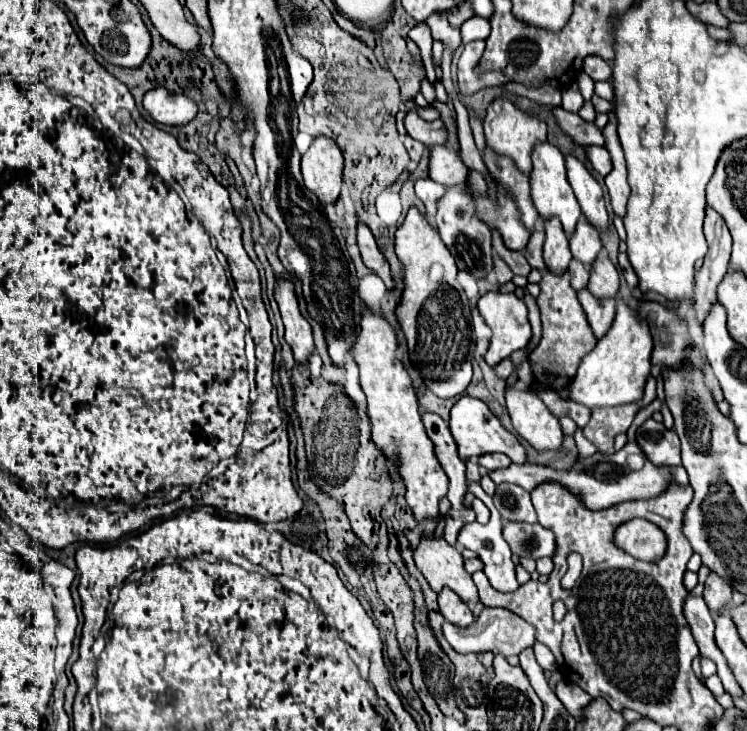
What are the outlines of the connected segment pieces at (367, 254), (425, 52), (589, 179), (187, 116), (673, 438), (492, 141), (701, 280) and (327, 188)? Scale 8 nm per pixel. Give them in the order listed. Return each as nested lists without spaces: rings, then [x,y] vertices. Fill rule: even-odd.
[[[359,224],[357,228],[357,244],[361,250],[361,258],[365,262],[365,266],[369,270],[373,270],[387,286],[387,290],[395,288],[395,282],[391,278],[391,270],[389,270],[389,262],[385,260],[385,256],[381,254],[381,250],[375,244],[375,238],[371,234],[371,230],[365,224]]]
[[[417,24],[413,30],[411,30],[411,40],[419,46],[421,50],[421,58],[423,58],[423,64],[425,64],[425,70],[433,72],[433,60],[431,60],[431,44],[433,44],[433,38],[431,38],[431,32],[427,28],[427,24]]]
[[[565,156],[567,164],[567,180],[583,208],[583,214],[587,220],[597,226],[599,230],[605,230],[609,224],[609,214],[603,202],[603,190],[599,182],[591,176],[591,172],[585,168],[583,162],[579,162],[575,156]]]
[[[155,88],[143,98],[145,110],[155,122],[165,126],[185,126],[197,116],[197,104],[185,94],[171,94],[167,88]]]
[[[647,418],[637,428],[637,444],[655,466],[679,466],[681,444],[675,430],[667,430],[661,422]]]
[[[499,96],[487,108],[487,116],[485,116],[485,138],[487,138],[487,144],[497,154],[511,156],[515,160],[515,164],[519,166],[519,170],[523,174],[529,174],[531,172],[531,150],[533,150],[535,142],[547,140],[547,126],[545,126],[543,120],[539,120],[539,118],[529,116],[527,112],[523,112],[507,96]]]
[[[707,208],[703,230],[709,250],[705,254],[701,270],[695,274],[695,288],[693,288],[693,312],[699,324],[705,322],[709,308],[717,302],[715,288],[729,270],[729,254],[731,254],[729,230],[725,228],[725,222],[713,208]]]
[[[315,138],[309,152],[301,158],[305,186],[315,192],[323,206],[335,204],[343,184],[343,156],[337,144],[329,138]]]

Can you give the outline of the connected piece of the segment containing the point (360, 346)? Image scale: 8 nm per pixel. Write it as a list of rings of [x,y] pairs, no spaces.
[[[363,306],[359,334],[353,344],[353,356],[355,362],[359,364],[359,380],[367,396],[373,440],[385,454],[393,454],[393,452],[397,454],[399,472],[407,488],[405,498],[415,514],[415,520],[417,522],[425,522],[427,518],[439,520],[439,500],[447,494],[447,476],[439,466],[433,452],[433,444],[425,434],[413,382],[405,372],[403,362],[395,354],[397,346],[399,346],[397,334],[393,326],[383,316]]]

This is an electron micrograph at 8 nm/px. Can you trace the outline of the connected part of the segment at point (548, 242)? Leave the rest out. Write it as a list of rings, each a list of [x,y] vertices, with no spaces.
[[[545,220],[543,258],[545,258],[547,270],[553,274],[567,272],[567,266],[573,258],[571,250],[569,250],[569,240],[567,240],[565,232],[561,232],[561,222],[557,222],[557,220]]]

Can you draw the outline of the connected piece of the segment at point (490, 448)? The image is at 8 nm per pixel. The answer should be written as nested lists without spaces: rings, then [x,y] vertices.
[[[463,396],[451,410],[449,426],[451,426],[453,438],[459,446],[459,458],[461,460],[469,460],[471,456],[483,456],[483,454],[491,454],[491,452],[503,452],[515,464],[525,462],[525,448],[521,446],[517,436],[513,436],[509,430],[505,430],[503,424],[499,422],[499,418],[495,414],[491,414],[487,404],[477,400],[477,398]]]

